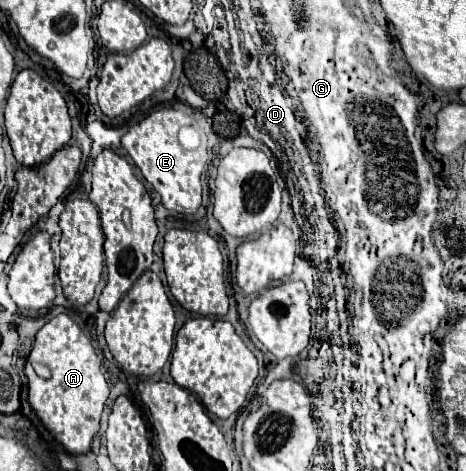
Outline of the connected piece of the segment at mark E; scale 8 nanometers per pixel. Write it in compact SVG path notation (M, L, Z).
M164 107L150 113L140 123L132 125L130 131L122 137L122 147L128 151L132 161L138 165L146 181L160 193L162 205L170 211L192 215L202 203L202 171L208 161L206 145L198 149L184 149L178 141L178 131L184 125L192 125L194 119L178 109Z

